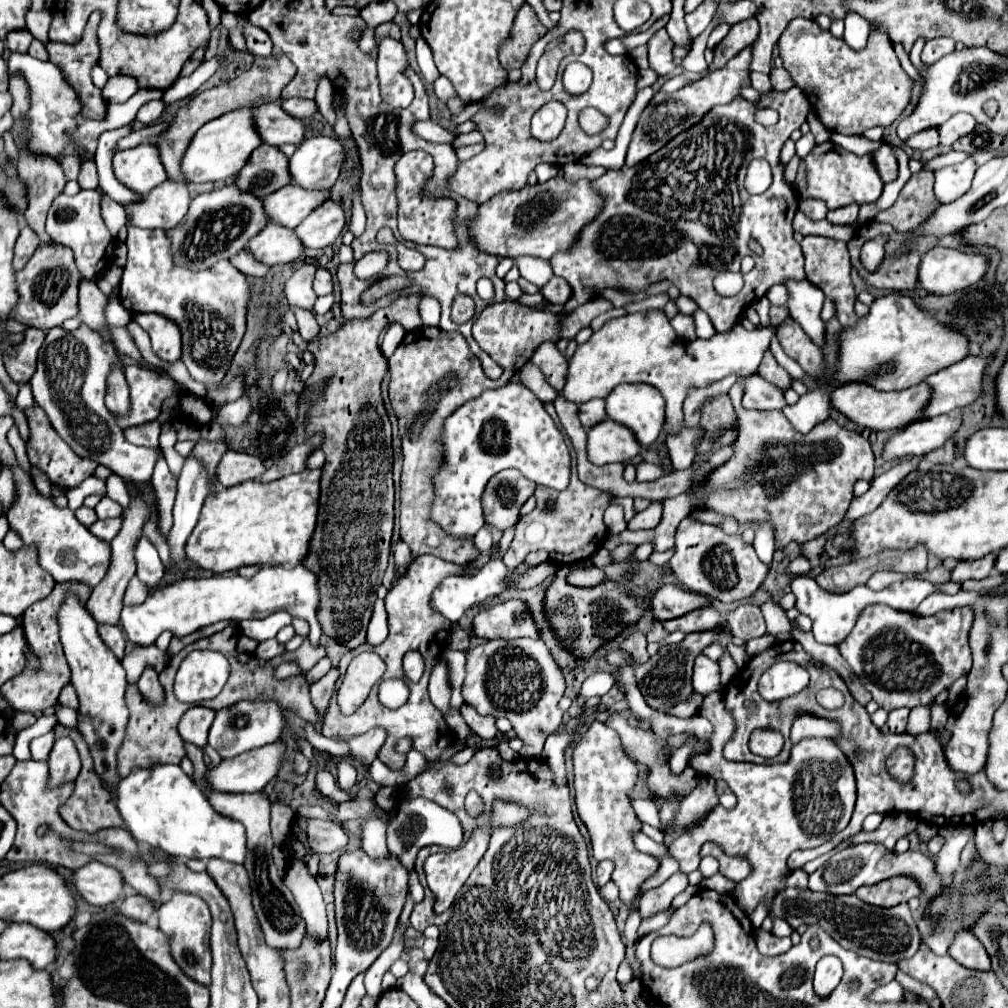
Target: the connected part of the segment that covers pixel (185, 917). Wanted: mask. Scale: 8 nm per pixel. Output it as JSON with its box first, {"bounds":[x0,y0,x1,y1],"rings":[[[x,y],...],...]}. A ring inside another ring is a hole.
{"bounds":[156,893,212,987],"rings":[[[174,893],[168,903],[162,903],[156,911],[158,915],[158,929],[168,937],[170,943],[170,955],[178,963],[178,967],[196,983],[202,983],[204,987],[210,987],[210,967],[212,967],[212,955],[208,945],[208,933],[210,933],[210,911],[208,905],[202,903],[196,895],[190,893]]]}

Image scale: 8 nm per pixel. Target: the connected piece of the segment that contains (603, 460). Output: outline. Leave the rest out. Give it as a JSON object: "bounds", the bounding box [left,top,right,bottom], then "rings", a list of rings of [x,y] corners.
{"bounds":[588,419,640,465],"rings":[[[604,419],[588,429],[588,459],[594,465],[624,463],[640,453],[640,445],[634,441],[634,433],[620,423]]]}

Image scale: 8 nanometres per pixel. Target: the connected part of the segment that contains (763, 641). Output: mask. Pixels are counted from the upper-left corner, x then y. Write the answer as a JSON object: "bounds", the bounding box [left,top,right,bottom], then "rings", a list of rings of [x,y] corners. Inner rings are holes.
{"bounds":[745,633,775,657],"rings":[[[766,633],[762,637],[754,638],[748,641],[745,644],[745,649],[750,657],[754,657],[762,653],[762,651],[769,649],[775,643],[775,637]]]}

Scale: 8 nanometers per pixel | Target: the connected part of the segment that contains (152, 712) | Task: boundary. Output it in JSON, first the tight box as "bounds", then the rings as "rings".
{"bounds":[116,647,194,777],"rings":[[[186,647],[182,649],[178,655],[174,655],[166,669],[160,673],[160,683],[164,685],[164,691],[166,691],[166,701],[162,707],[150,707],[142,695],[138,693],[138,689],[134,685],[128,685],[126,689],[126,705],[128,701],[130,703],[140,703],[142,707],[136,707],[136,709],[130,709],[130,719],[128,719],[128,725],[126,725],[126,735],[124,735],[124,741],[118,749],[118,755],[116,755],[116,761],[118,761],[118,775],[120,777],[126,777],[130,775],[132,769],[136,767],[150,767],[152,763],[180,763],[180,759],[186,755],[184,753],[184,741],[182,737],[176,733],[176,725],[182,717],[182,713],[188,709],[186,703],[178,703],[174,693],[172,693],[172,683],[174,683],[174,675],[176,675],[176,669],[180,667],[180,661],[192,651],[194,647]]]}

